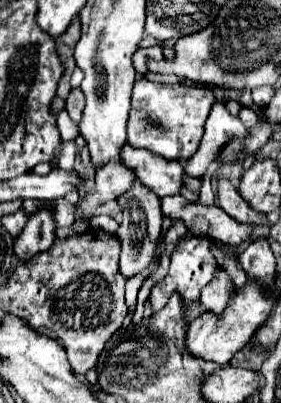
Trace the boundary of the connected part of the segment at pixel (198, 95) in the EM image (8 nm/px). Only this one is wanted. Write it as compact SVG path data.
M140 78L132 92L132 110L127 124L127 142L134 148L146 148L168 160L188 160L200 146L204 122L214 104L212 88L166 86Z

